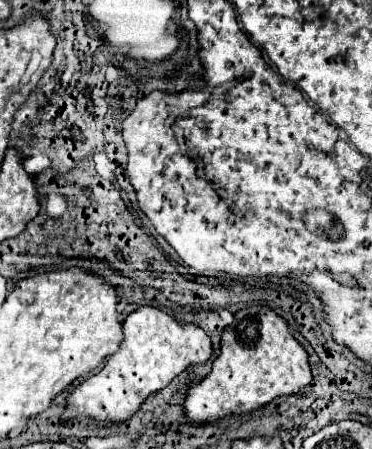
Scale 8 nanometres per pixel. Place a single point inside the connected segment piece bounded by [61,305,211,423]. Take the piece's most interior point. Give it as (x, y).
(156, 347)

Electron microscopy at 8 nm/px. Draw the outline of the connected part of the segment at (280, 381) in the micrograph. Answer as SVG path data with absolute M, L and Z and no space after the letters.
M265 305L245 307L221 335L221 351L207 377L189 385L185 415L193 423L217 421L231 413L249 413L275 397L293 395L311 383L309 355L289 333L289 325Z

